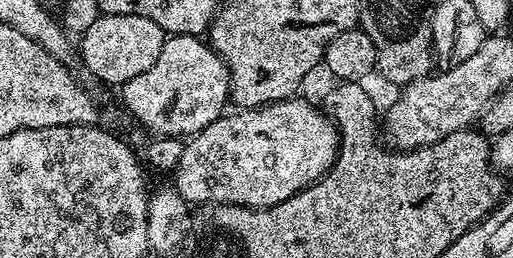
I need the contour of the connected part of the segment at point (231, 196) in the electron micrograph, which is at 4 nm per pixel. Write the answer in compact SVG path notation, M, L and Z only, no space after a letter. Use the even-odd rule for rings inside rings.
M291 97L282 99L279 103L267 103L264 107L252 107L249 109L235 110L235 115L223 113L212 125L208 125L203 131L198 132L185 144L183 155L179 159L177 167L172 172L172 186L180 193L180 197L185 199L190 205L205 205L207 203L227 203L228 205L240 205L241 207L271 207L280 205L280 201L288 201L296 193L300 193L305 187L311 187L317 179L329 171L338 156L338 131L334 127L333 121L323 113L321 106L309 103L306 99Z

